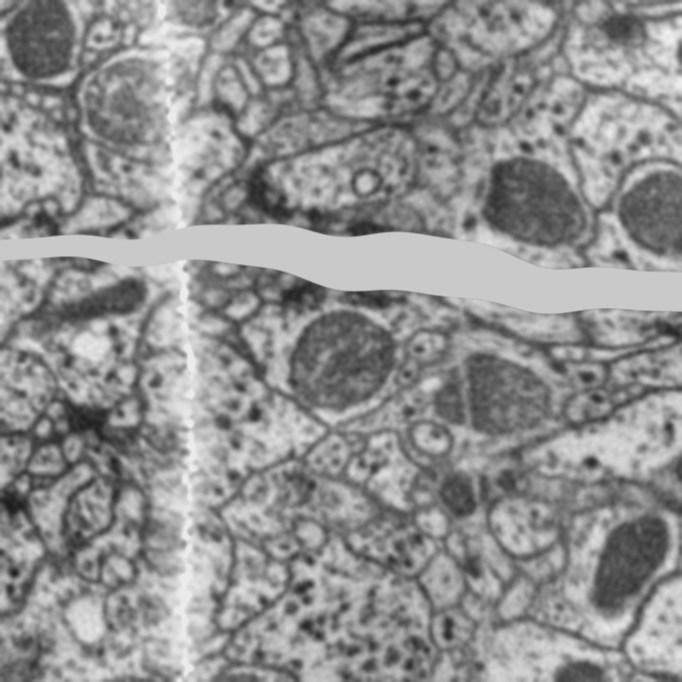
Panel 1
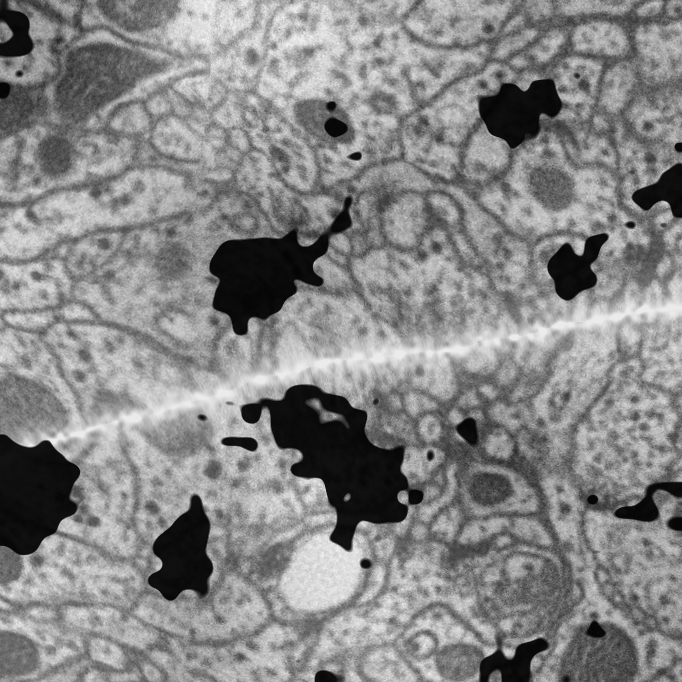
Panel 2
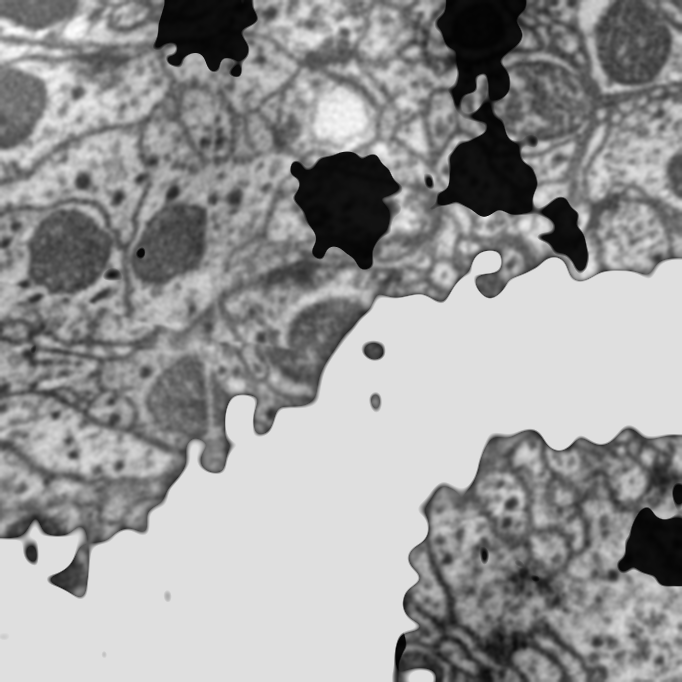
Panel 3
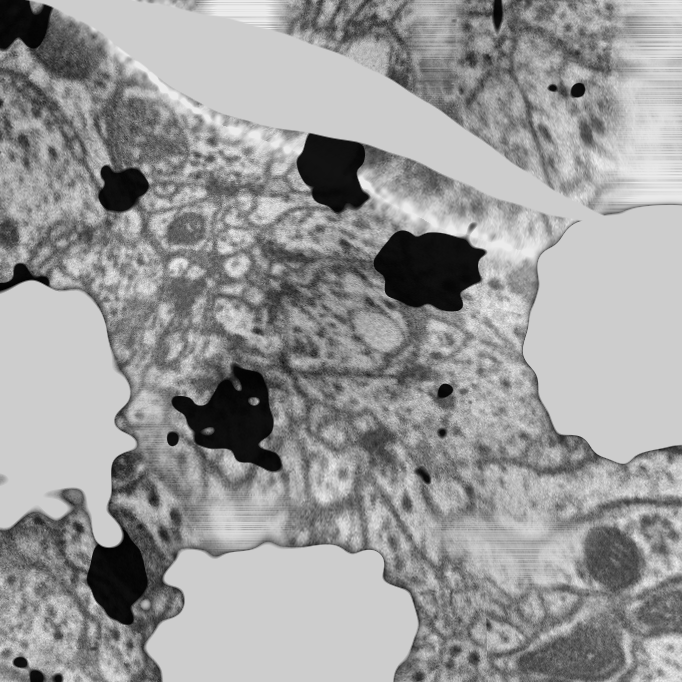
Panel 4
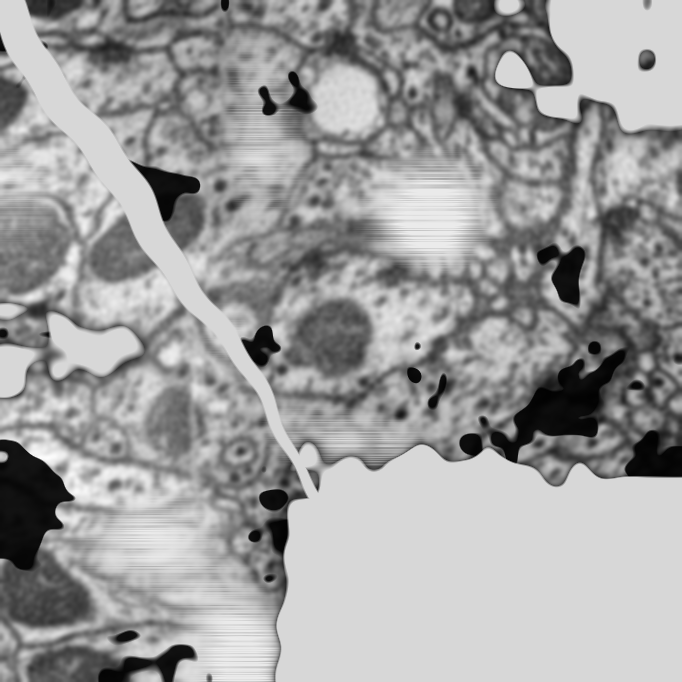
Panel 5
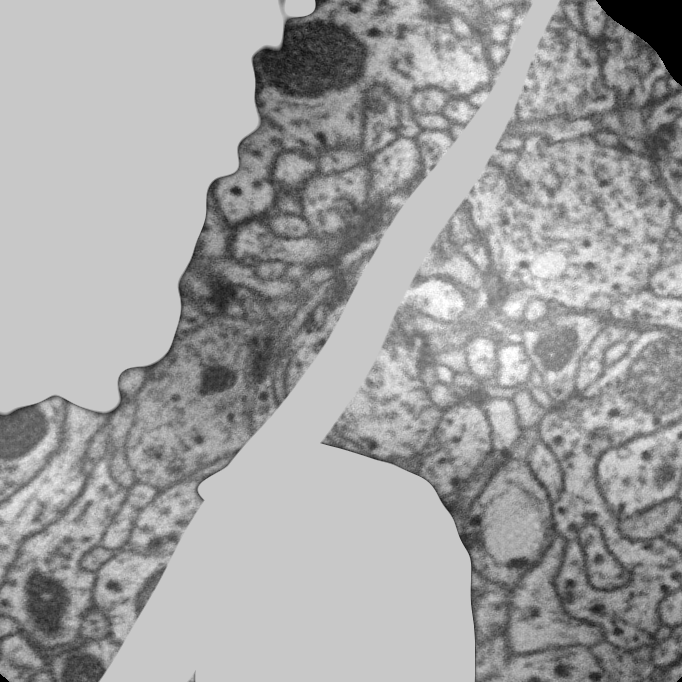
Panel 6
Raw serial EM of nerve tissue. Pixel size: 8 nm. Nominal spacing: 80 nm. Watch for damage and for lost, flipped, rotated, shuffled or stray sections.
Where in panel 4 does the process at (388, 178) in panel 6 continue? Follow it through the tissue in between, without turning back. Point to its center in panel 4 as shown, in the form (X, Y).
(146, 409)

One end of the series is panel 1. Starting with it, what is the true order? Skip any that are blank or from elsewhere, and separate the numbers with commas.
1, 3, 5, 2, 4, 6

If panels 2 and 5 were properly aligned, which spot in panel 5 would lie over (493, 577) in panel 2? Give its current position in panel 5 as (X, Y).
(503, 96)

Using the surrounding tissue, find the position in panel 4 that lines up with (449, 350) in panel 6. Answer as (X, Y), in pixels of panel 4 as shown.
(258, 282)

